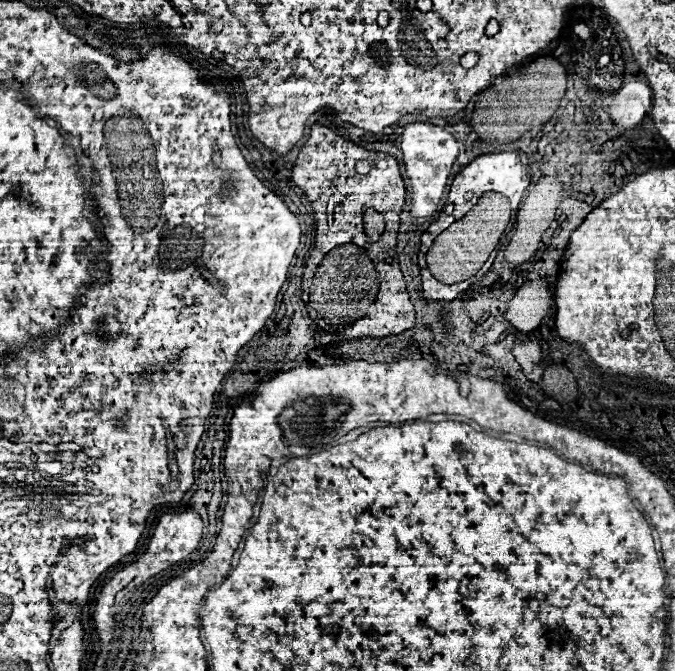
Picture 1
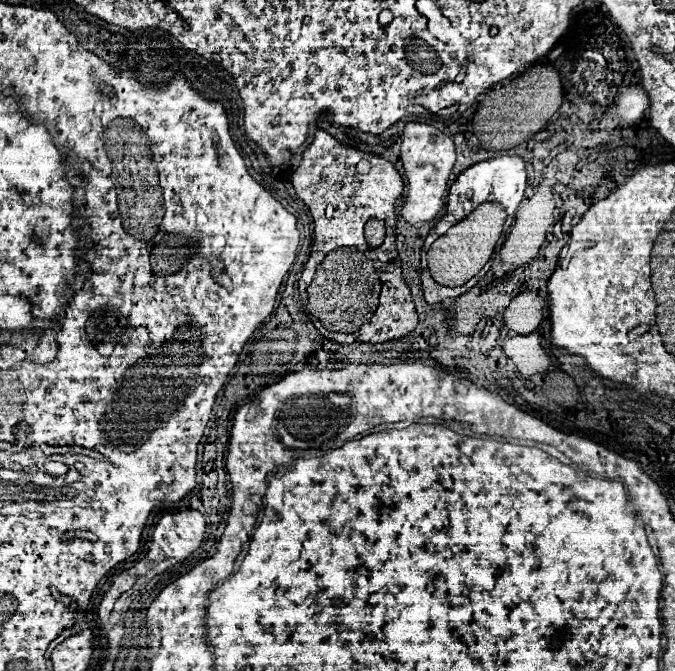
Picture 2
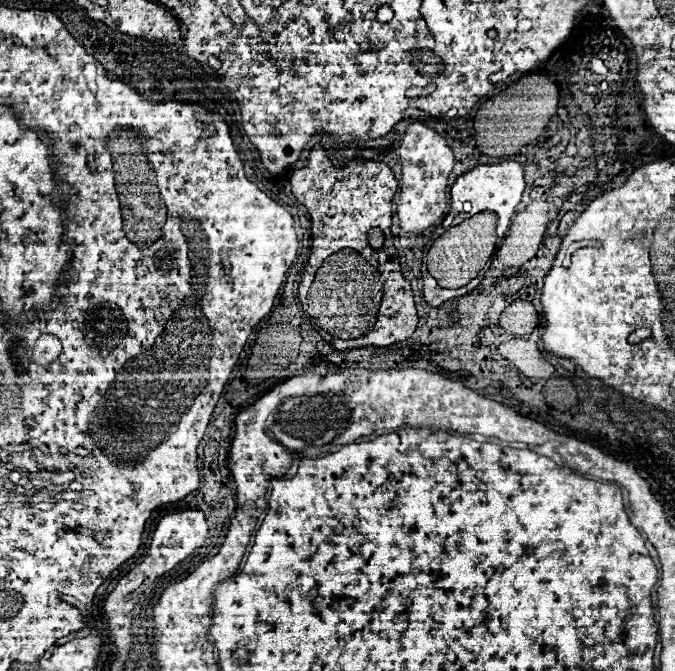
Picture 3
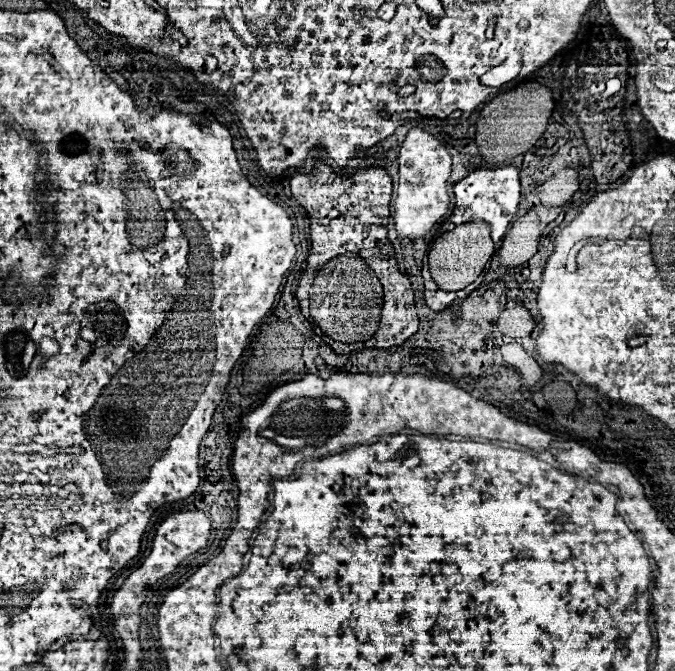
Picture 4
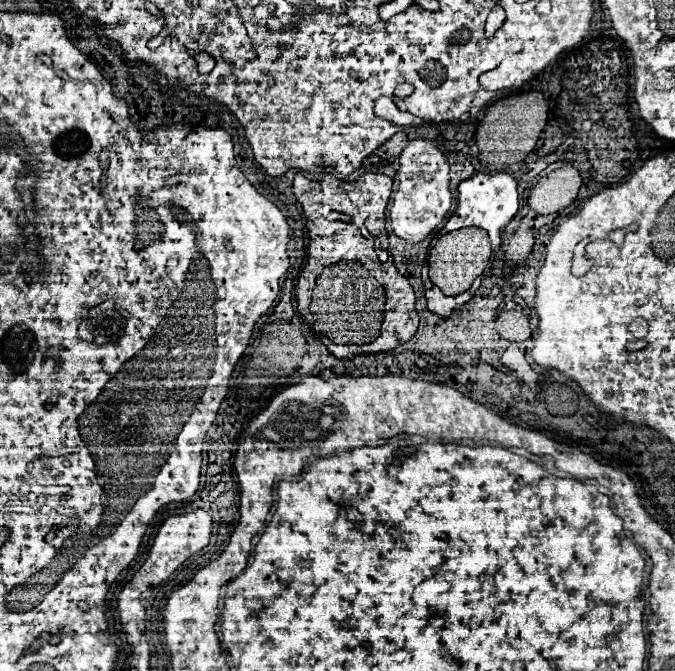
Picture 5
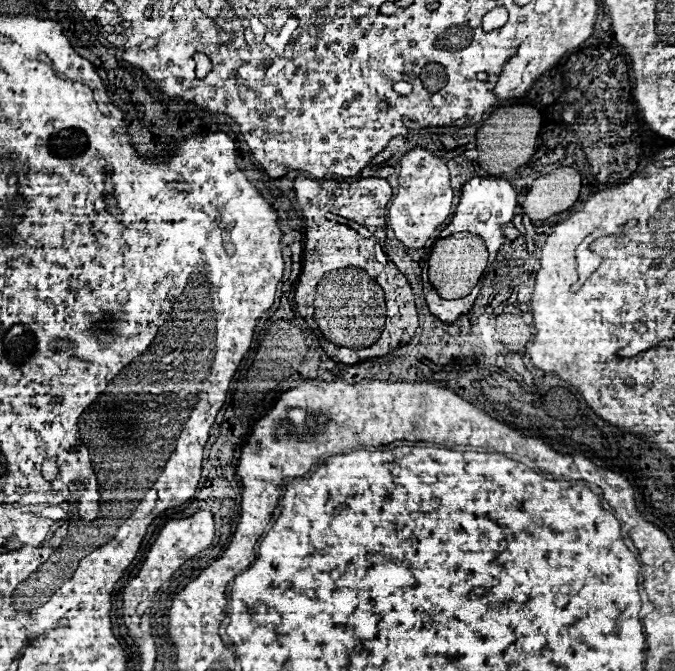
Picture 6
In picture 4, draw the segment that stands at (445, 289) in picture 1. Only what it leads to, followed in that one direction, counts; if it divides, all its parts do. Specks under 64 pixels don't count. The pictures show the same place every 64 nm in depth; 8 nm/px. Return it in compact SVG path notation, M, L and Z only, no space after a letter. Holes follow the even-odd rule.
M428 280L428 282L426 282L426 290L424 290L424 298L426 298L426 304L428 304L432 310L434 310L434 304L446 304L446 308L448 308L456 298L460 298L460 300L468 298L470 292L474 292L478 286L480 286L480 280L472 282L472 284L470 284L466 290L462 290L462 292L444 292L444 290L440 290L432 280Z

